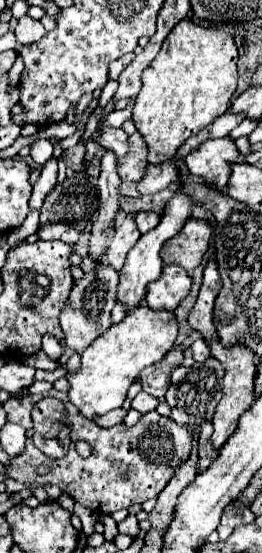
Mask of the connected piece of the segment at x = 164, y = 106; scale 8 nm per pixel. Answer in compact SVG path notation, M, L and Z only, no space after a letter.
M183 17L177 27L171 29L159 55L151 61L151 65L143 73L143 87L135 99L133 121L137 131L145 137L149 145L149 163L157 165L175 157L177 149L217 117L221 117L229 109L229 99L237 89L237 45L233 37L217 27L203 27L195 23L191 17Z

